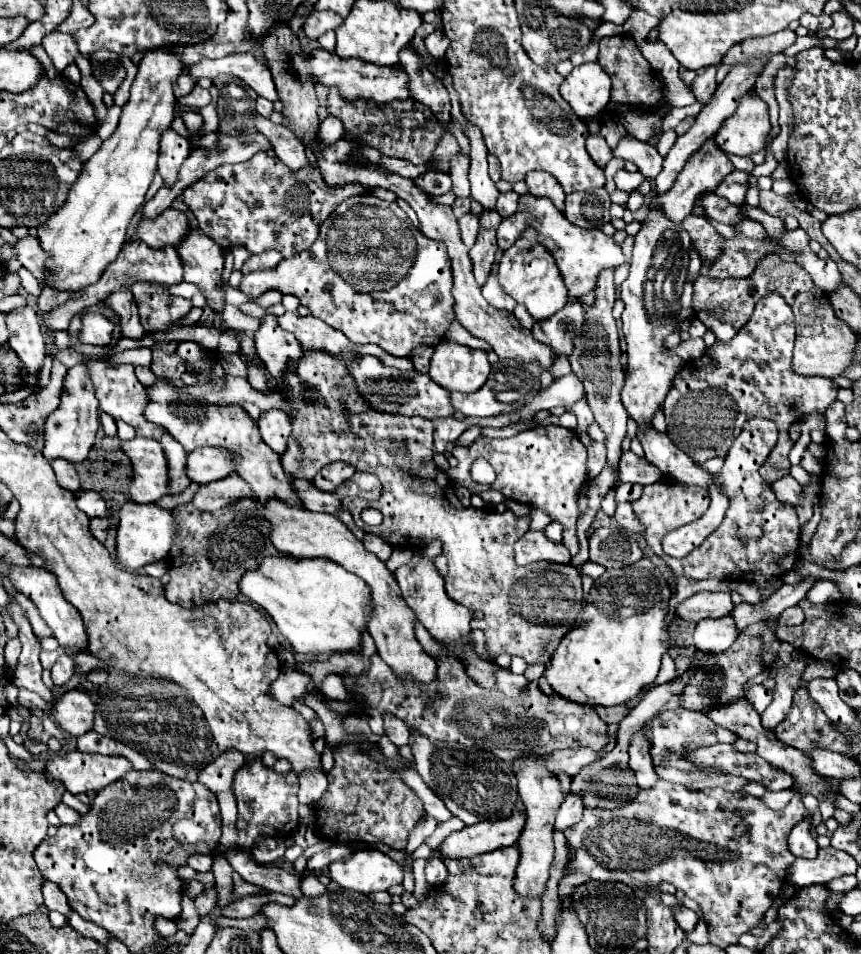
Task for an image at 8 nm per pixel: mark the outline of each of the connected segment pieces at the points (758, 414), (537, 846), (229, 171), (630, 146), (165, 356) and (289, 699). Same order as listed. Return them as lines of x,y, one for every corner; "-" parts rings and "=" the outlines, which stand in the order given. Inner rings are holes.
766,294
754,308
746,328
742,328
728,344
716,342
696,366
688,364
674,376
672,388
662,404
670,440
694,462
724,458
746,420
768,418
778,426
780,438
774,454
770,454
762,466
762,478
772,484
786,476
790,470
788,454
794,446
788,436
790,424
808,412
824,412
838,394
838,386
830,378
806,378
792,372
794,336
794,316
790,306
786,306
782,296
=
534,758
518,760
514,762
516,778
518,778
518,792
526,808
526,826
522,830
522,838
518,840
518,850
520,850
520,864
516,870
516,880
514,888
520,896
530,896
530,898
540,898
548,880
548,870
554,860
554,844
552,844
552,832
554,832
554,820
558,806
564,802
566,794
560,790
560,782
554,774
546,770
544,762
538,762
=
258,152
246,162
224,164
224,166
208,172
204,178
200,178
196,184
188,186
182,192
182,200
190,208
190,212
196,216
200,230
206,236
210,236
218,246
232,248
232,246
240,244
240,246
248,248
250,254
260,254
266,250
278,250
284,258
292,258
294,254
308,250
312,246
312,242
318,238
320,224
332,214
332,210
344,198
364,196
370,190
372,188
366,188
362,184
328,186
318,168
306,166
300,170
290,170
278,158
268,156
266,152
=
634,136
620,138
618,146
612,150
612,156
634,162
638,166
638,170
650,180
656,178
658,172
662,170
662,156
658,154
658,150
646,142
636,140
=
158,342
152,346
150,370
158,378
180,380
180,376
186,372
186,360
178,356
176,348
178,348
178,342
166,342
166,344
=
294,668
282,670
278,680
272,684
272,694
274,698
278,698
278,702
290,706
294,700
300,700
308,692
310,682
312,678
308,674
302,674

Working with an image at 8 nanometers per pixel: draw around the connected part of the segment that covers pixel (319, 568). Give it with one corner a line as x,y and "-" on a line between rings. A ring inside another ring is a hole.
278,556
278,558
262,558
258,568
248,570
240,582
240,592
264,608
276,626
280,628
280,634
292,644
292,648
300,654
332,654
332,652
344,652
344,650
360,650
362,648
362,636
360,630
366,626
368,610
370,610
370,590
368,586
354,574
346,572
342,566
338,566
332,560
326,558
292,558
292,556

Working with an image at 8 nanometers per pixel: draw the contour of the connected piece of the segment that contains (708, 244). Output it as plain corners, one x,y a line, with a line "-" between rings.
686,216
686,222
682,222
686,232
690,234
696,250
702,256
702,262
712,262
720,254
720,240
722,236
714,230
714,226
704,216

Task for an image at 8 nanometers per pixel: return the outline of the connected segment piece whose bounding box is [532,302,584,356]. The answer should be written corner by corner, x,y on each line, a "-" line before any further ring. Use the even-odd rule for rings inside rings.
568,302
558,314
552,314
550,318
536,322
532,326
532,336
540,342
548,344
558,356
572,354
572,338
576,330
582,326
582,314
584,308
578,302

